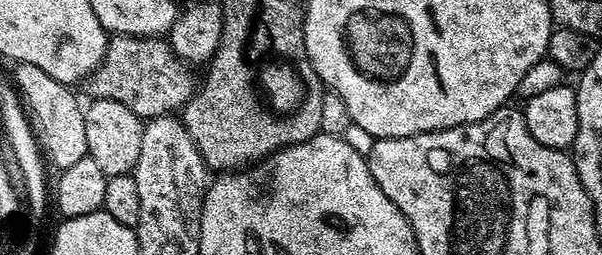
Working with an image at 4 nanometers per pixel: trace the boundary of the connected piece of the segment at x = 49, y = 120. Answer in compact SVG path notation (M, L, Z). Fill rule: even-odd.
M24 66L19 75L17 90L21 96L22 106L29 116L29 126L34 140L41 152L42 158L55 169L62 169L81 161L81 157L88 155L85 141L84 108L79 107L79 99L72 88L66 83L49 77L36 67Z

